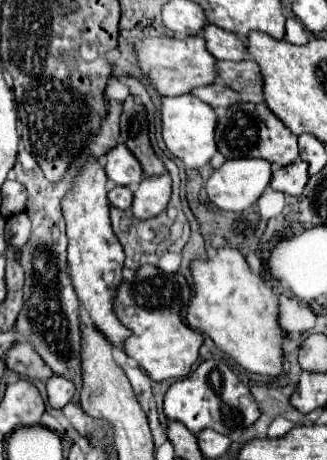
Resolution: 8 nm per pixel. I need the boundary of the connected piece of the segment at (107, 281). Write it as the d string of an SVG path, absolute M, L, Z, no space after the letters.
M93 160L87 162L81 174L75 180L75 186L61 202L63 216L67 222L67 238L69 238L69 272L75 294L83 304L91 324L107 336L107 342L113 348L123 350L125 340L131 336L129 328L123 328L121 320L115 314L113 302L117 298L117 286L123 282L123 248L113 234L109 220L109 200L107 200L107 174L103 166Z

